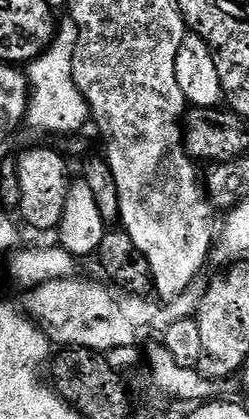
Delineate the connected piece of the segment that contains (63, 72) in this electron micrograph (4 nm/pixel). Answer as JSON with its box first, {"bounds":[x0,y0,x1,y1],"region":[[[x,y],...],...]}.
{"bounds":[26,19,89,135],"region":[[[71,19],[55,26],[52,42],[48,44],[41,57],[27,62],[26,76],[30,94],[28,96],[28,115],[26,125],[36,133],[64,133],[76,135],[84,124],[89,124],[88,104],[74,83],[74,51],[78,43],[78,27]]]}

